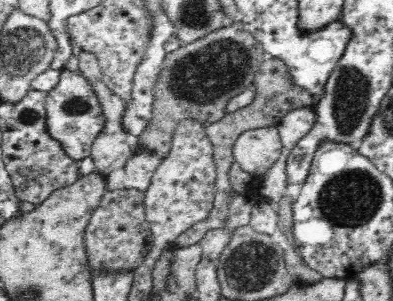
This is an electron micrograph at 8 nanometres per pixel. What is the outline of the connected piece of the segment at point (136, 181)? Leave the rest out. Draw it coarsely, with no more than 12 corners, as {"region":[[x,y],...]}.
{"region":[[137,152],[124,167],[124,189],[147,191],[162,158]]}

